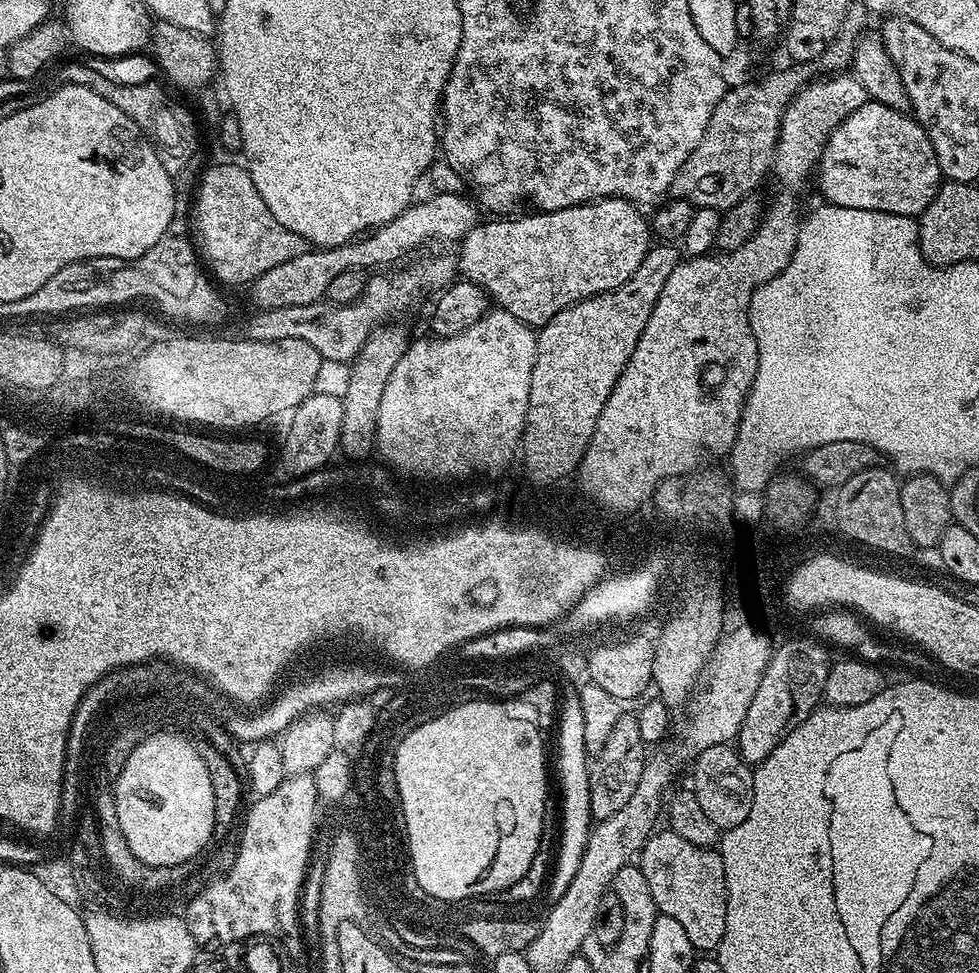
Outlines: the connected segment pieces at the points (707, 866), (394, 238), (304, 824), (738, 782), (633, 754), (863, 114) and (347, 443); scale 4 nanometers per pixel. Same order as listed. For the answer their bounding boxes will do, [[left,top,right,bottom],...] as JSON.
[[638,830,726,954],[250,192,478,310],[192,775,318,940],[691,744,754,830],[589,714,646,822],[818,102,942,217],[340,322,410,462]]

